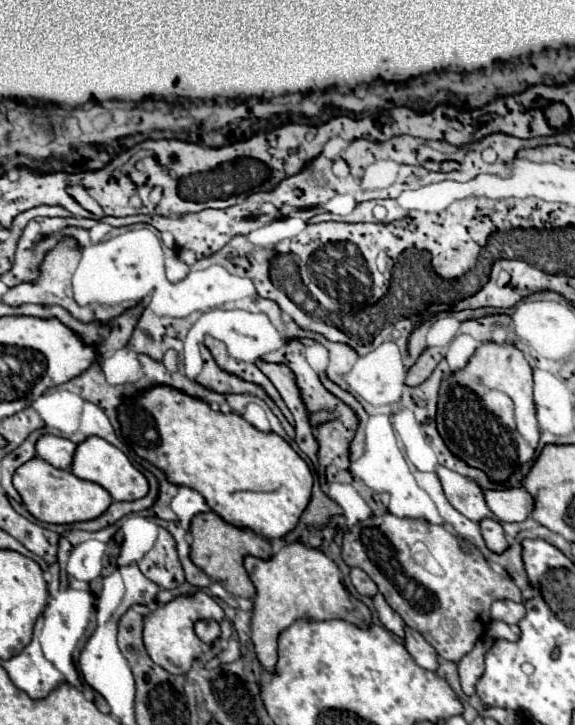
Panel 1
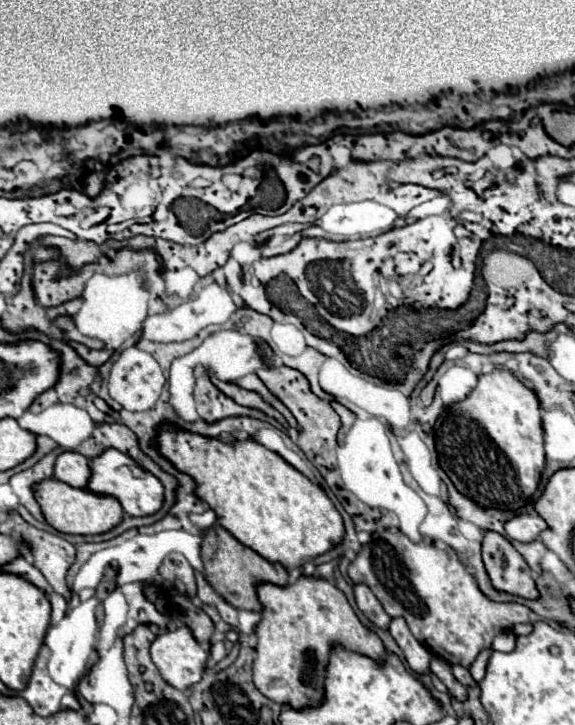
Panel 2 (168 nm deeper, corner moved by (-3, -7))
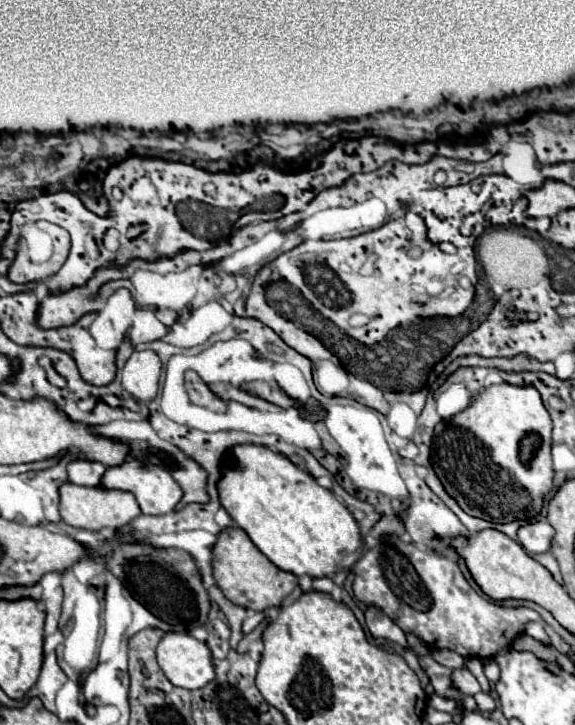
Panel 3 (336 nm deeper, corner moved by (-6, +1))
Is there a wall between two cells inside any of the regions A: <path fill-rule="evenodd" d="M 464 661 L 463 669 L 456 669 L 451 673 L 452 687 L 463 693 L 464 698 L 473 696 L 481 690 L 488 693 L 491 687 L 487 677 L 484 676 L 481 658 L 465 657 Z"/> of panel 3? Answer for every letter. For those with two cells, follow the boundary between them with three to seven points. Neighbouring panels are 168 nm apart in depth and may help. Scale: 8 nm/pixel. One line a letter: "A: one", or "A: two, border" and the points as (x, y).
A: two, border (465, 667), (476, 679), (481, 689)

